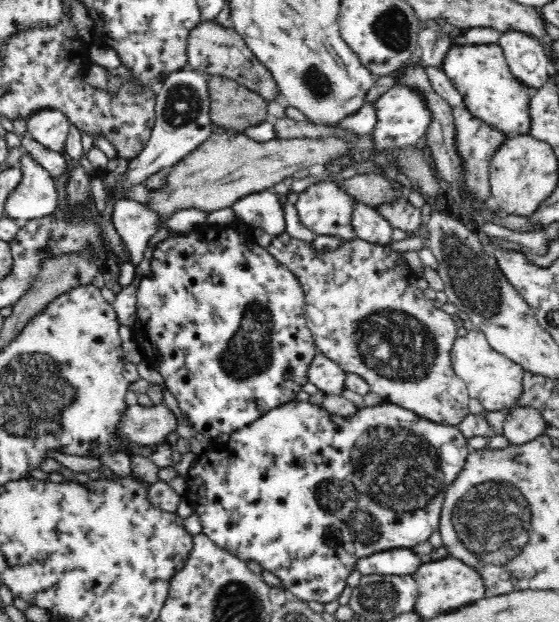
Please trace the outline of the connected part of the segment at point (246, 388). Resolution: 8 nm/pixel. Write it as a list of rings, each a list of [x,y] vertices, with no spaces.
[[[219,226],[215,231],[198,232],[194,230],[187,234],[169,236],[161,241],[153,250],[150,260],[151,274],[142,278],[137,287],[137,319],[131,326],[133,341],[143,350],[143,360],[153,369],[158,370],[166,388],[175,396],[185,418],[193,423],[193,433],[199,432],[212,442],[221,432],[238,431],[240,428],[257,421],[269,410],[276,406],[295,400],[295,396],[301,392],[303,385],[308,382],[308,370],[318,350],[312,337],[312,332],[307,327],[304,307],[304,290],[287,267],[277,262],[271,253],[257,245],[252,238],[246,238],[243,232],[236,232],[233,228]]]

